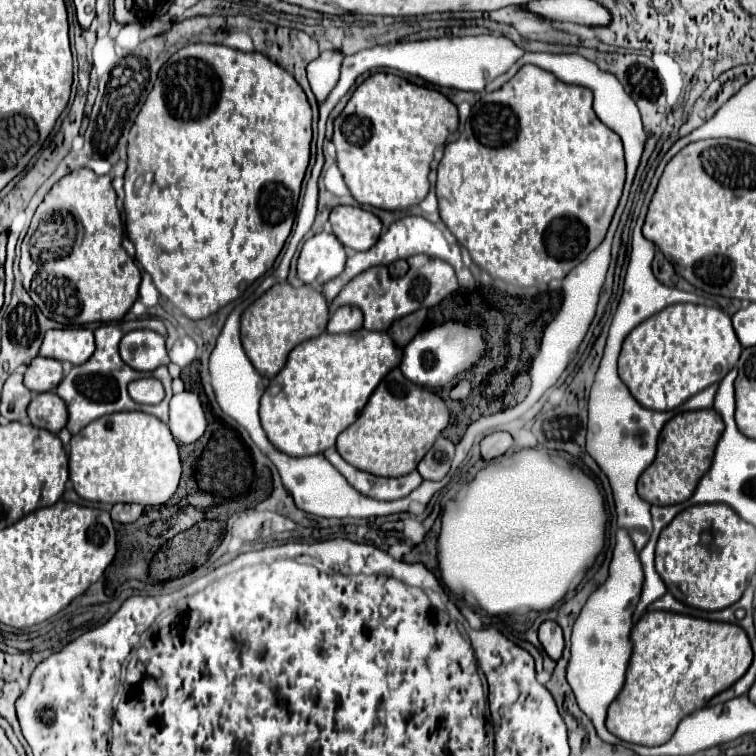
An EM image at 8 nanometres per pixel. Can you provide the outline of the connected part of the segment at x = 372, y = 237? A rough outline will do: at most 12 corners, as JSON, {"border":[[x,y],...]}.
{"border":[[359,206],[333,208],[329,222],[339,242],[369,250],[381,220]]}

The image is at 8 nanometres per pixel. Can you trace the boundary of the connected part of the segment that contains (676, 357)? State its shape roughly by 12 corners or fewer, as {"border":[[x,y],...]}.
{"border":[[675,304],[625,338],[619,376],[675,410],[741,344],[723,310]]}

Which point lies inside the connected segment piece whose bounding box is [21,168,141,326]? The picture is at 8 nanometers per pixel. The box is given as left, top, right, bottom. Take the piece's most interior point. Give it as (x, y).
(98, 282)

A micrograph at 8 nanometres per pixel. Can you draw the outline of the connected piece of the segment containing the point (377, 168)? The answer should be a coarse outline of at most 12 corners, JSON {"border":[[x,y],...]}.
{"border":[[369,76],[333,144],[359,204],[417,206],[459,126],[441,92]]}

